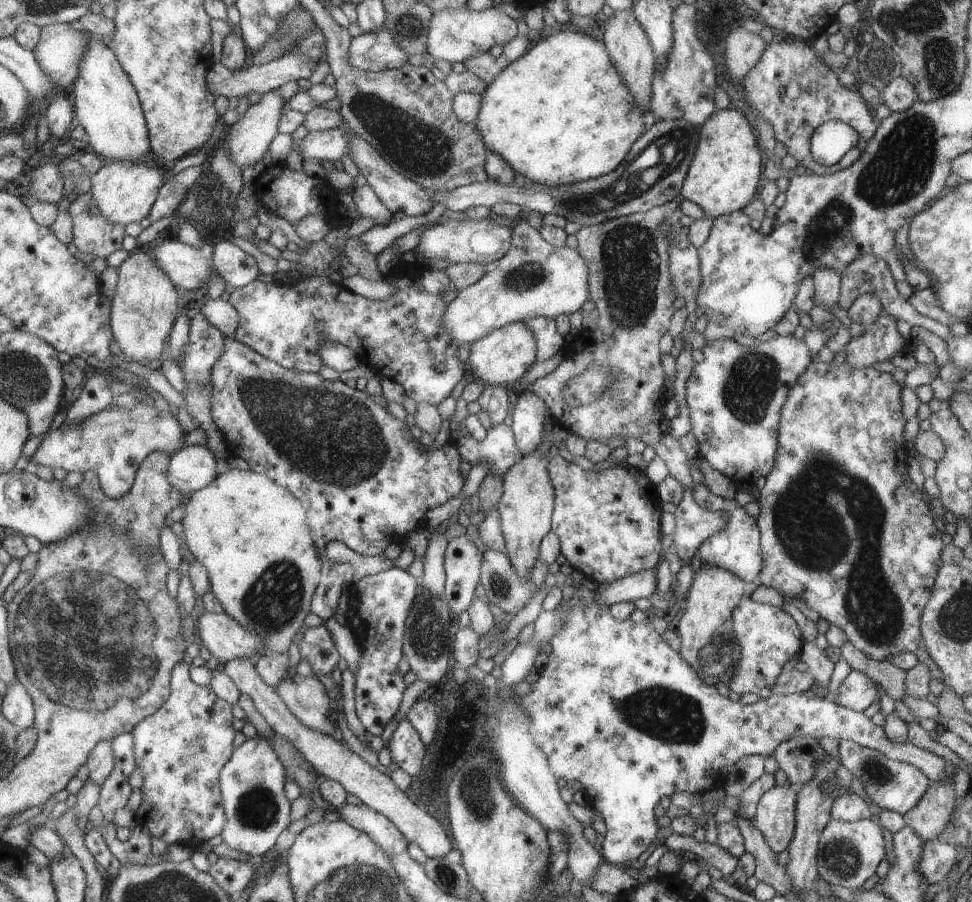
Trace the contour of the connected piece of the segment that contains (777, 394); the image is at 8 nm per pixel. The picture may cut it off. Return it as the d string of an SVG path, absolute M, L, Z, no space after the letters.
M793 334L775 335L750 347L739 345L731 339L705 343L701 350L703 361L694 365L686 380L685 404L690 430L698 444L698 452L713 469L727 476L735 485L747 483L753 486L757 478L766 477L773 468L781 405L785 402L789 387L812 361L812 354L803 339Z

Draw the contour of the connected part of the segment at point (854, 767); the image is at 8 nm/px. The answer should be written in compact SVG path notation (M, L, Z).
M848 740L838 742L838 758L843 765L857 778L863 786L869 800L883 810L892 810L899 814L905 814L925 792L928 778L915 765L887 758L884 754L859 746Z

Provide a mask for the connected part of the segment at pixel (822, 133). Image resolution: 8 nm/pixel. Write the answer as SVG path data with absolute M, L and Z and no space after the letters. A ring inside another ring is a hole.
M830 120L820 124L811 135L811 150L817 150L825 156L845 154L849 148L857 146L858 134L853 127L844 122Z

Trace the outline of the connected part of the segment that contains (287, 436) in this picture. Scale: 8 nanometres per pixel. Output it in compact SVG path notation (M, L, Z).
M224 337L224 349L213 362L210 368L210 415L215 426L224 437L225 448L229 455L242 458L250 471L254 473L263 473L280 487L286 488L301 503L305 514L307 515L308 525L311 529L312 539L317 549L317 556L320 560L320 579L315 587L312 599L310 600L310 612L319 616L322 621L326 621L334 615L337 606L337 598L341 592L353 581L354 570L349 563L336 563L325 557L325 545L328 542L343 542L347 548L353 550L354 553L370 556L380 555L383 550L391 543L401 545L406 540L405 535L411 531L422 530L425 528L424 514L436 506L441 506L446 500L453 498L459 494L463 488L463 478L459 475L459 462L461 457L457 450L457 442L451 437L449 440L441 444L440 449L422 451L417 449L415 440L409 431L409 427L405 421L399 420L385 408L379 406L369 398L367 392L350 388L341 381L330 381L323 379L318 373L304 373L293 369L283 368L279 363L273 362L260 354L257 354L252 348L243 344L239 339L232 337Z

